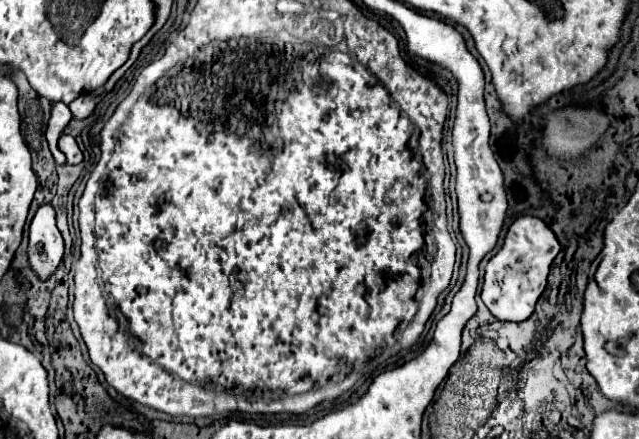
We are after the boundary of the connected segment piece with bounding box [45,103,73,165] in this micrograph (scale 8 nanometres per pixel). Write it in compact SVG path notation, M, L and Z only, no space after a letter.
M55 103L55 105L53 105L53 111L51 111L51 119L49 119L49 125L47 125L45 137L47 137L49 149L51 149L51 153L53 153L57 165L63 165L63 163L65 163L65 155L59 151L57 141L59 141L63 129L67 127L67 123L69 123L71 119L73 119L71 109L69 109L65 103Z

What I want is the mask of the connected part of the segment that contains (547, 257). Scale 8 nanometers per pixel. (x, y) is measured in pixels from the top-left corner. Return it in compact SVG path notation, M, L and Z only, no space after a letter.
M531 215L517 217L509 227L503 247L489 259L485 267L485 281L481 299L487 309L499 321L525 321L535 311L535 303L547 287L547 277L553 259L559 253L559 241L555 233L539 219Z

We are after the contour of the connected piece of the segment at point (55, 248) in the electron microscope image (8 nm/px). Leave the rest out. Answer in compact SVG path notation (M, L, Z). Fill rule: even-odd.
M51 205L39 207L29 227L27 257L31 269L41 281L47 281L51 275L55 275L57 267L61 265L63 253L65 241L61 231L57 229L55 209Z

